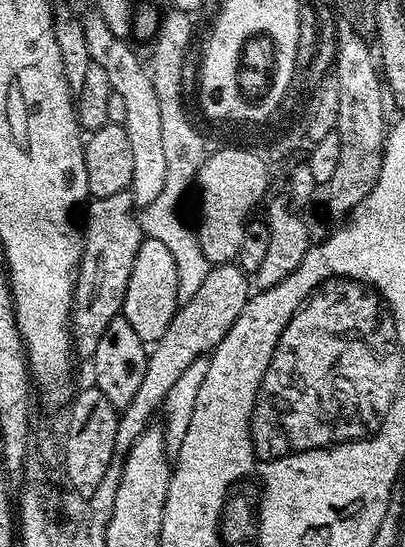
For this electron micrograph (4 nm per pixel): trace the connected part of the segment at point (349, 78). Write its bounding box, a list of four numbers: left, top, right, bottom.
[326,31,386,219]

